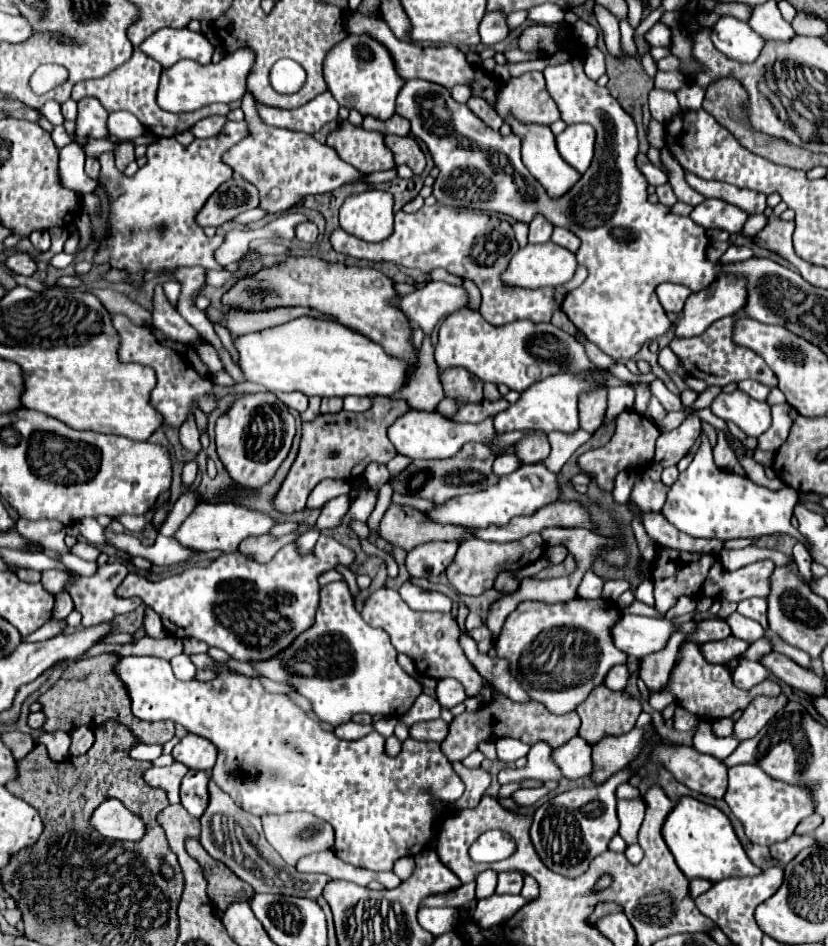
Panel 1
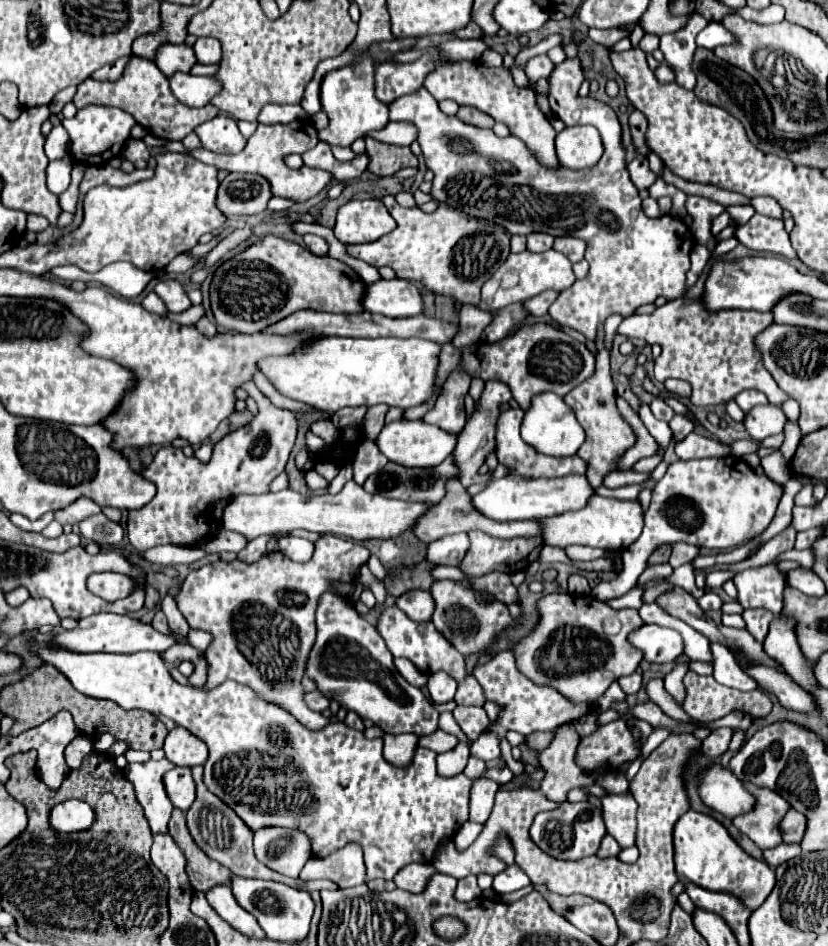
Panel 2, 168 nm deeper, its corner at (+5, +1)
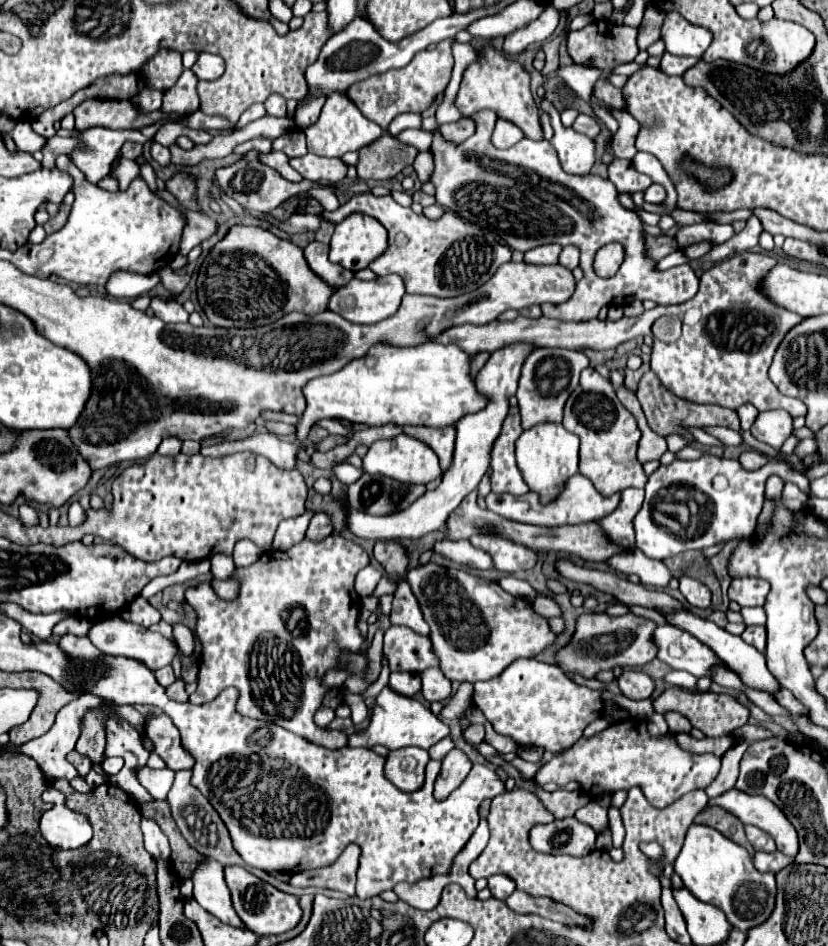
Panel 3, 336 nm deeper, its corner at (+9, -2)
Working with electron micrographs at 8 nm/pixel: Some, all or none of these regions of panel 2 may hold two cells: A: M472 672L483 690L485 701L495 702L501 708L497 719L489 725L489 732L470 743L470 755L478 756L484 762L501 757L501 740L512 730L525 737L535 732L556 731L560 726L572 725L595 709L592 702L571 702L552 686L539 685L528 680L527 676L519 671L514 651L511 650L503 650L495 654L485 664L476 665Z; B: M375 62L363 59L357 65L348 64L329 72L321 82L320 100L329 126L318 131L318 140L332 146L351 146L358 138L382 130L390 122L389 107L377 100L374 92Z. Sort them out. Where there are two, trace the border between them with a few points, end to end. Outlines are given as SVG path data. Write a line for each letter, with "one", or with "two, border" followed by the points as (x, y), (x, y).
A: one
B: one

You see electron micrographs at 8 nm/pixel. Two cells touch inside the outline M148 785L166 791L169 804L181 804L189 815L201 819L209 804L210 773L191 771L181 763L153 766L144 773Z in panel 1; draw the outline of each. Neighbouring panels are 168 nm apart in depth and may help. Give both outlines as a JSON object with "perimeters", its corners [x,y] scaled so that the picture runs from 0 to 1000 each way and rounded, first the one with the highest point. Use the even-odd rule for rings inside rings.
{"perimeters":[[[[213,805],[202,811],[185,810],[176,814],[174,822],[179,830],[200,836],[204,850],[219,850],[216,834],[219,826],[227,815],[223,809]]],[[[228,814],[219,826],[216,834],[219,851],[228,862],[243,866],[252,850],[254,817]]]]}

